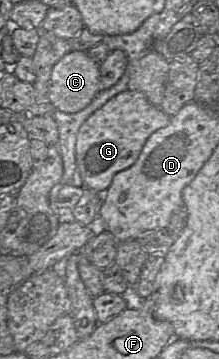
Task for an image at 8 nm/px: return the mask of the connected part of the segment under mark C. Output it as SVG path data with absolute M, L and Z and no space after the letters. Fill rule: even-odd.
M72 50L53 67L48 99L55 110L77 113L100 92L99 64L86 51Z

